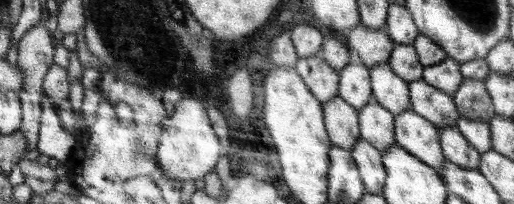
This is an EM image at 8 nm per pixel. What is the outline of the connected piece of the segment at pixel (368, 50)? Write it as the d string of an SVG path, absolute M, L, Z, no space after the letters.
M359 24L346 34L348 48L365 66L386 64L390 59L395 42L385 28L367 28Z

